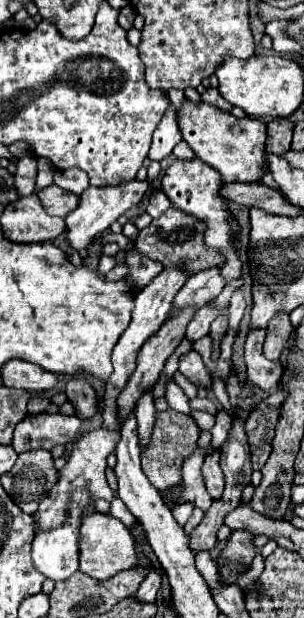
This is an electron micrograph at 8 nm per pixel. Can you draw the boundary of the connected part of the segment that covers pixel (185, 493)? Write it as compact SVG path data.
M197 448L191 456L187 456L183 460L181 482L175 486L175 488L179 488L179 496L169 496L169 492L173 488L161 492L161 498L170 510L181 504L193 504L205 512L211 506L213 500L207 494L207 490L203 486L203 478L201 478L201 466L203 466L205 454L207 454L205 448Z

